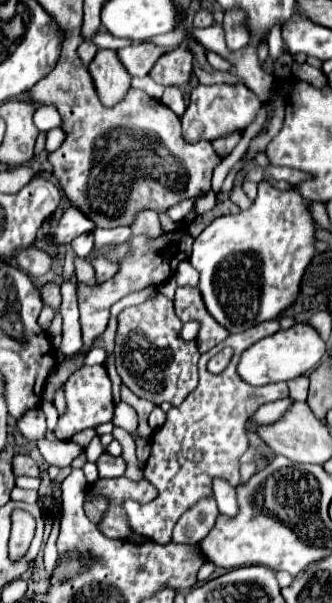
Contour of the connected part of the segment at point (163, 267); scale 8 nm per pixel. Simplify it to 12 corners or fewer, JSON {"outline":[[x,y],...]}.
{"outline":[[185,229],[105,253],[119,273],[89,287],[77,283],[83,347],[107,329],[109,307],[149,285],[165,283],[193,237]]}

